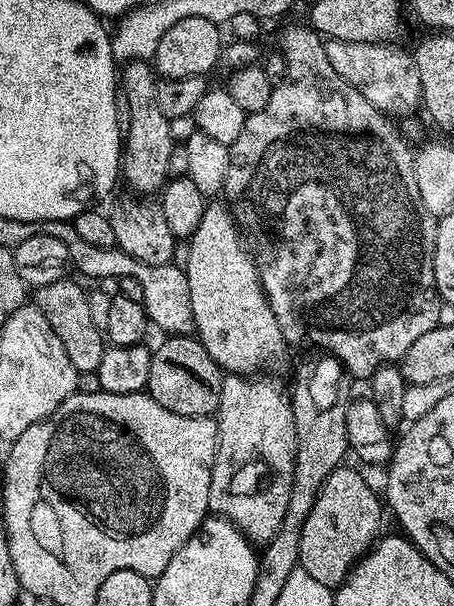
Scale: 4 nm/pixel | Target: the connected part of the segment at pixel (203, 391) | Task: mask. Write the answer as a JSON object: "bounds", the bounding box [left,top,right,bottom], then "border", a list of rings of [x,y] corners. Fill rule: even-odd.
{"bounds":[145,334,225,416],"border":[[[171,334],[167,341],[151,353],[149,362],[149,382],[145,389],[147,395],[153,397],[165,410],[173,410],[173,414],[182,416],[208,416],[219,407],[221,386],[225,375],[222,368],[213,358],[209,358],[209,350],[194,335]]]}

